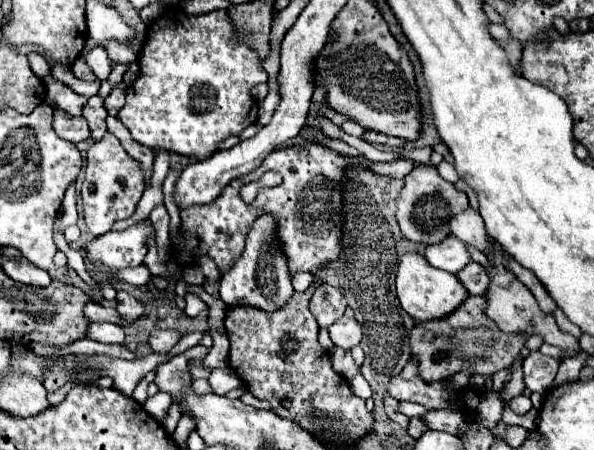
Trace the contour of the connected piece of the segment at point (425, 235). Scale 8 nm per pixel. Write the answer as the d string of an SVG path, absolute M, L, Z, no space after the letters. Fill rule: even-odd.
M422 165L422 167L414 167L412 173L404 179L404 189L396 201L396 207L398 207L396 219L402 233L416 243L434 245L434 243L440 243L446 235L450 235L448 223L454 215L458 215L468 207L468 197L464 191L458 191L454 183L444 181L438 175L436 167Z

